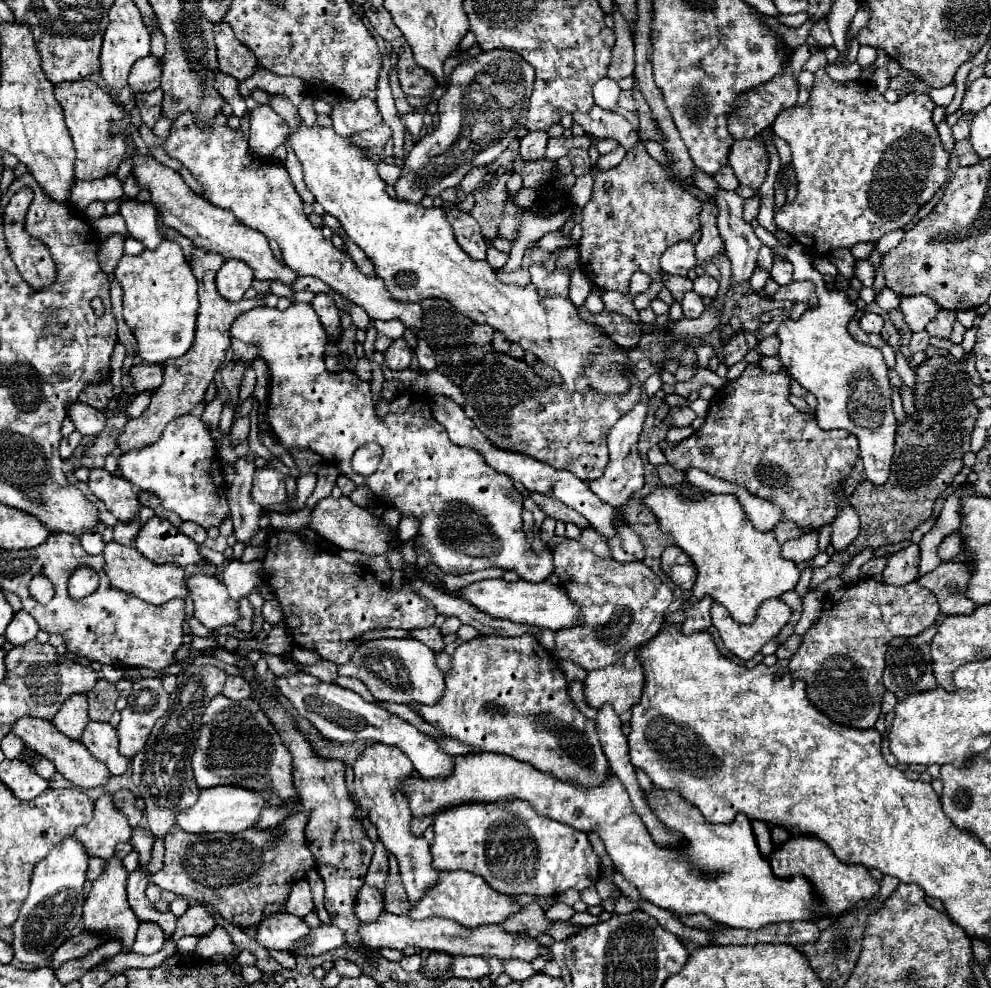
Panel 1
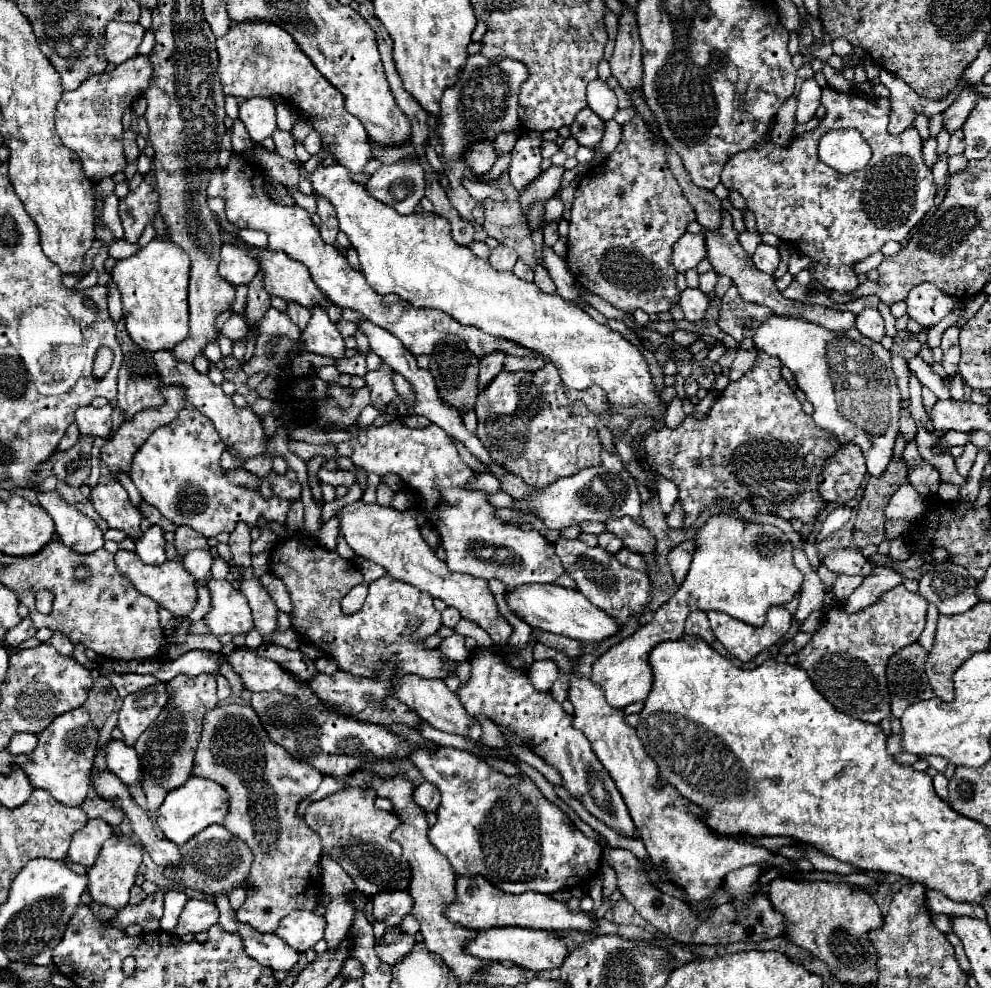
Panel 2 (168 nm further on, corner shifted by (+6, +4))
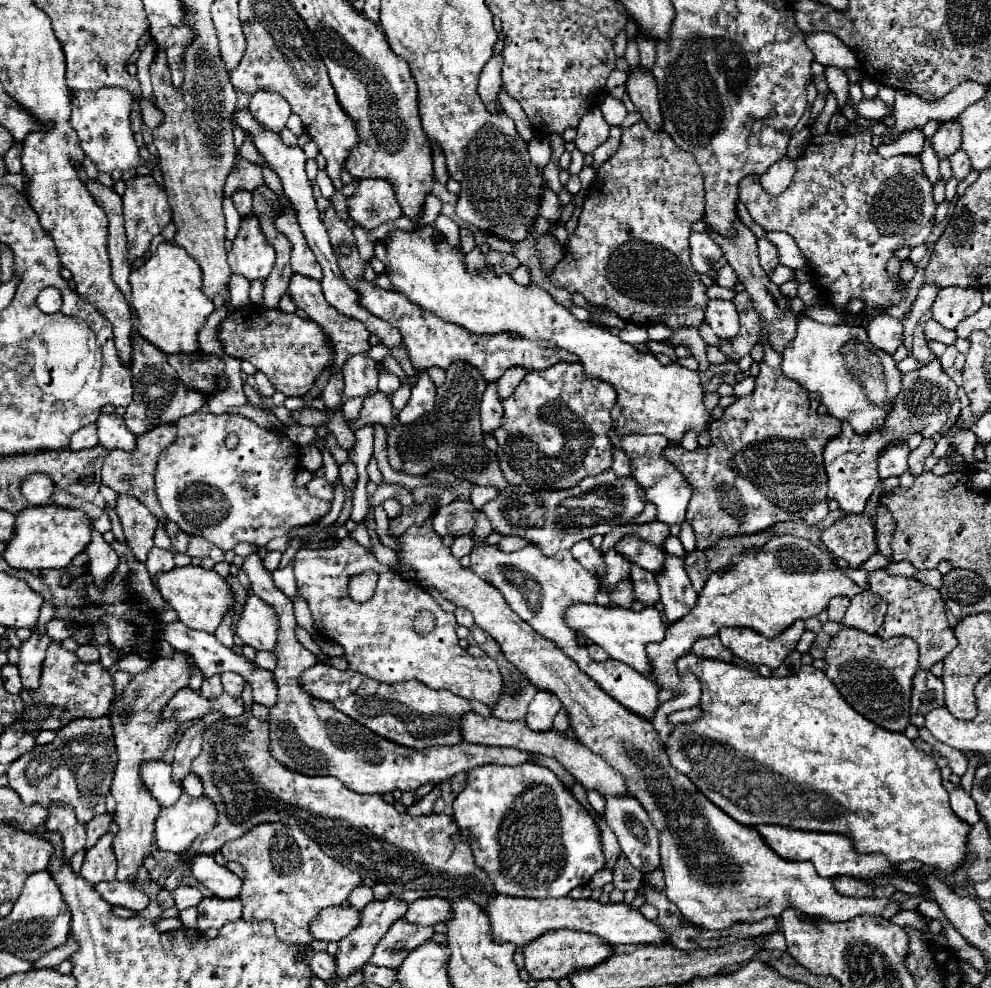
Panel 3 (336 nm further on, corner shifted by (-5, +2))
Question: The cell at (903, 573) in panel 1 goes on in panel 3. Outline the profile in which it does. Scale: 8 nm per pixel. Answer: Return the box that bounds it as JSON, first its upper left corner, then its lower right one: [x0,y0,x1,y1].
[842,590,887,634]

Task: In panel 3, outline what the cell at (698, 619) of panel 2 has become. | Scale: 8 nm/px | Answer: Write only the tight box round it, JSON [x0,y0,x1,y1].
[692,634,732,662]

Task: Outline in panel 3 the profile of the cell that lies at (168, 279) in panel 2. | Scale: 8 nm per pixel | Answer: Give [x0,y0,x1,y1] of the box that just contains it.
[130,242,214,354]

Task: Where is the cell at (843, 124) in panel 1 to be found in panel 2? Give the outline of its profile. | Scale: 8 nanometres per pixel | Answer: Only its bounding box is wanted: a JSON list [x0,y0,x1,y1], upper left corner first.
[721,88,935,292]

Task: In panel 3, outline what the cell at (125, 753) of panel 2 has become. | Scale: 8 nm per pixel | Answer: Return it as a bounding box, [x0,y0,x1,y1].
[140,760,182,806]

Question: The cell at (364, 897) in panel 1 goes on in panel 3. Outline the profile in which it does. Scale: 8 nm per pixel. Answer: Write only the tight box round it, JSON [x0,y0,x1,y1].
[402,898,450,926]

